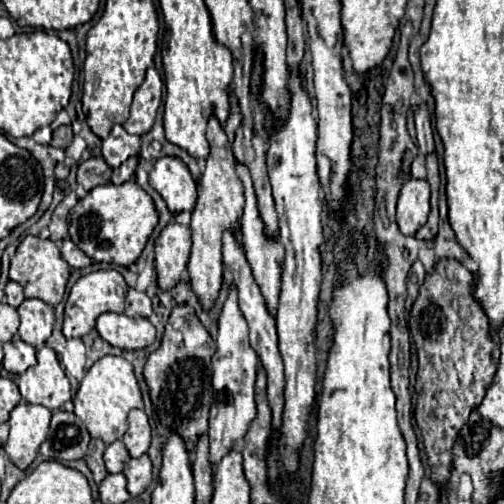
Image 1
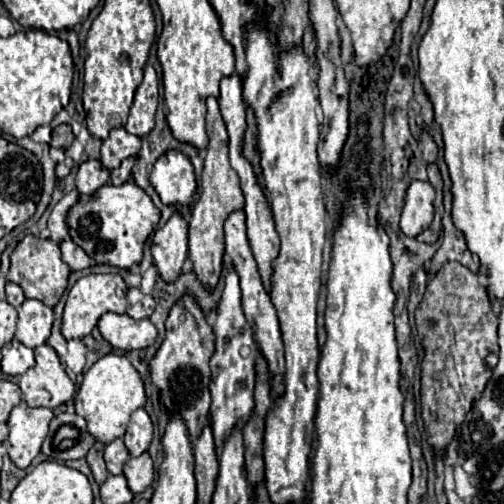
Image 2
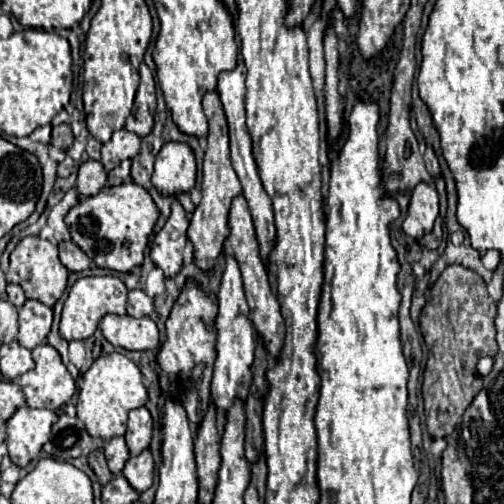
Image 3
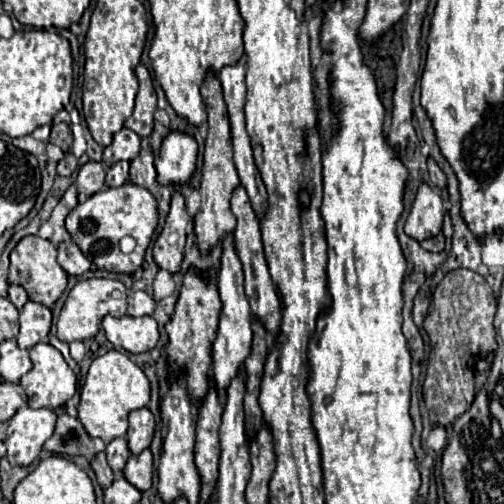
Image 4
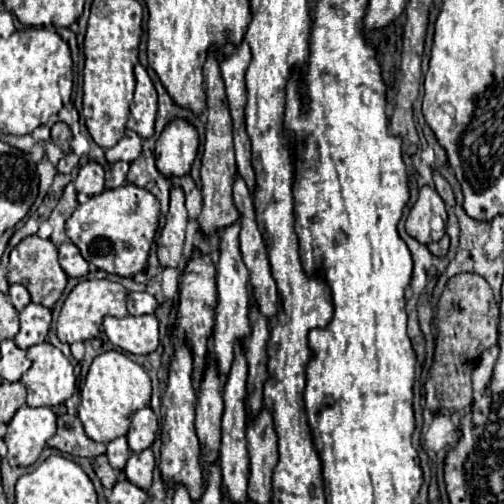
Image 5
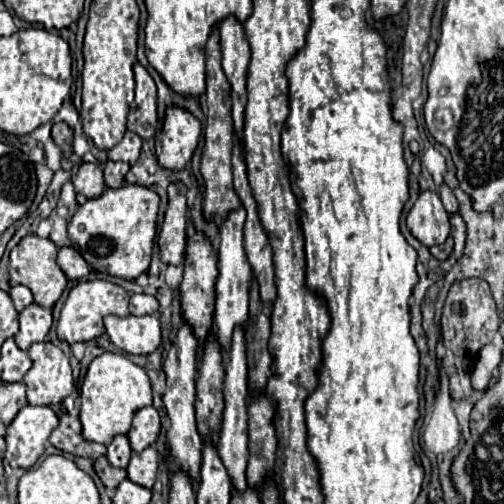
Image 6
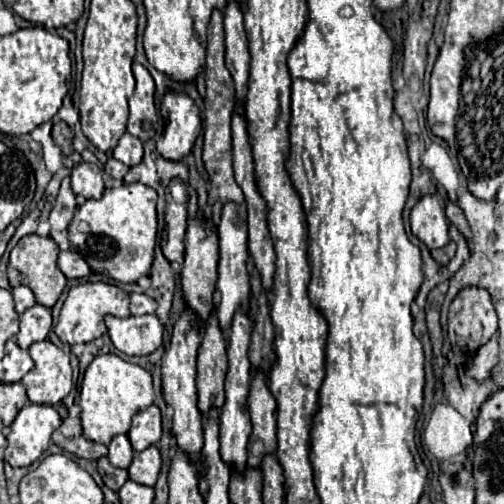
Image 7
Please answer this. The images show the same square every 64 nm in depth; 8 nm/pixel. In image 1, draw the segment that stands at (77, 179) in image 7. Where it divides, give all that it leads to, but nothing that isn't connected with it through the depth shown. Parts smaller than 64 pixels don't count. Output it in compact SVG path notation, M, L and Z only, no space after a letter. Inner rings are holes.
M90 156L78 166L78 184L82 184L84 190L92 190L94 186L108 184L110 174L112 174L112 168L106 164L102 156Z

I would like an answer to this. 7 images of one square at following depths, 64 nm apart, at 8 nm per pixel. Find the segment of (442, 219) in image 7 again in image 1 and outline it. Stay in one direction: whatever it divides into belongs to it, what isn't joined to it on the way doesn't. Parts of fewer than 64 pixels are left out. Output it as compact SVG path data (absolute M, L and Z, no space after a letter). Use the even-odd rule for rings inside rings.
M408 180L402 184L396 204L396 224L402 234L416 234L430 212L430 186L426 180Z

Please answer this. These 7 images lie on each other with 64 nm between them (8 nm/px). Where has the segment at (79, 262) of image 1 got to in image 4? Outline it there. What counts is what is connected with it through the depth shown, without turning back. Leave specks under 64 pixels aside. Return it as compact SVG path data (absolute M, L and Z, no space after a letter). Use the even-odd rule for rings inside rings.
M62 242L58 246L58 262L68 274L74 274L74 276L80 276L86 270L90 270L90 262L74 242Z

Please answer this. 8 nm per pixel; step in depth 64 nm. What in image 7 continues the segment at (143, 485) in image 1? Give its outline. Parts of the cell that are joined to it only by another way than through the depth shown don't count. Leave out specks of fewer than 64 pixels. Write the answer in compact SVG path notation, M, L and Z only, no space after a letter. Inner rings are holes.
M150 446L144 452L134 454L134 460L132 460L128 472L134 482L144 484L144 486L154 486L158 480L160 466L162 466L162 460L160 460L158 448Z

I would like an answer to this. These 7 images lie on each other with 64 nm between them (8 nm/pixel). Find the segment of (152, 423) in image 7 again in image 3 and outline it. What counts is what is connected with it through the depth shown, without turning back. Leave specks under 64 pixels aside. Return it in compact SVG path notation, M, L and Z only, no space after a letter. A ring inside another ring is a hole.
M136 408L130 412L128 418L128 432L126 432L126 446L132 456L138 456L142 450L148 448L152 438L152 416L146 408Z

